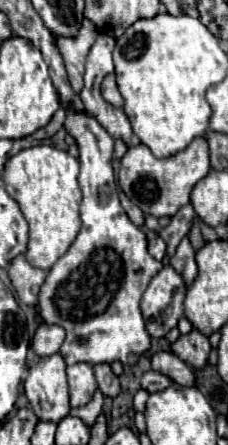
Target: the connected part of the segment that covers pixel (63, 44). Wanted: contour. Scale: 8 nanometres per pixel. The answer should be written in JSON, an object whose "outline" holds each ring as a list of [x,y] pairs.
{"outline":[[[84,19],[82,29],[80,29],[76,39],[58,39],[58,49],[60,49],[64,65],[66,65],[68,81],[70,81],[70,85],[72,85],[72,89],[76,93],[82,91],[82,85],[84,85],[84,81],[82,81],[84,61],[86,61],[86,55],[88,55],[92,43],[96,41],[96,37],[98,37],[98,31],[96,31],[94,23]]]}

